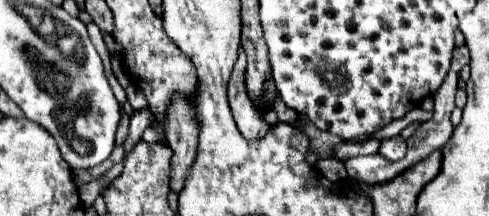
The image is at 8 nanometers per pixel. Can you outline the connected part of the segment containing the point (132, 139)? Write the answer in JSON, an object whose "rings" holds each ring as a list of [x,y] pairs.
{"rings":[[[146,108],[146,110],[140,110],[140,112],[134,112],[132,118],[130,118],[130,130],[128,130],[128,138],[124,142],[124,154],[128,154],[136,142],[142,138],[144,130],[148,128],[148,124],[152,122],[152,112]]]}

